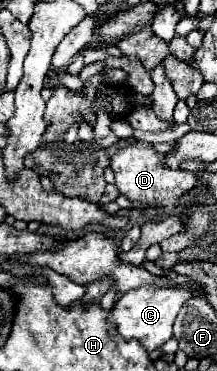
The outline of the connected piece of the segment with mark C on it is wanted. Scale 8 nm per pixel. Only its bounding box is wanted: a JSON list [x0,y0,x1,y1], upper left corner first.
[109,286,189,352]

